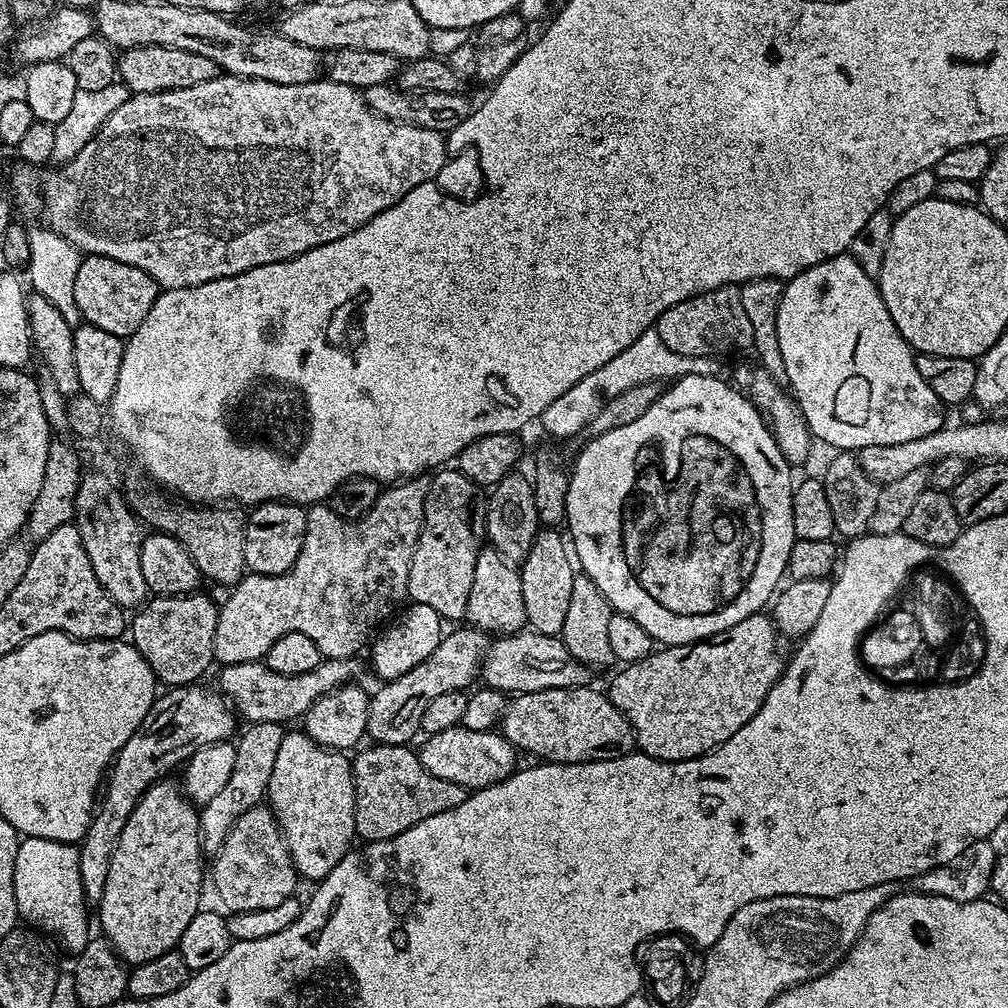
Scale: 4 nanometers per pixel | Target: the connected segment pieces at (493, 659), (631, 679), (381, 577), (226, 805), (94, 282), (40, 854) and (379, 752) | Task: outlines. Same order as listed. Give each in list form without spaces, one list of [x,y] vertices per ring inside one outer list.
[[[521,630],[501,635],[489,643],[480,666],[480,676],[487,687],[505,694],[537,692],[551,688],[583,688],[589,669],[578,662],[559,636]]]
[[[759,611],[752,616],[742,618],[742,622],[738,622],[734,626],[708,637],[707,640],[695,640],[692,644],[670,644],[661,647],[659,650],[653,650],[649,656],[641,660],[635,660],[633,664],[624,664],[621,667],[621,672],[609,682],[608,688],[606,687],[606,695],[609,702],[630,722],[632,731],[636,734],[636,748],[639,751],[655,760],[698,758],[702,754],[712,752],[718,746],[722,746],[722,742],[726,742],[726,738],[734,738],[734,734],[738,734],[738,730],[742,730],[742,726],[746,726],[746,722],[750,722],[750,718],[754,718],[754,714],[758,714],[766,694],[770,694],[770,690],[775,686],[776,680],[783,672],[786,663],[786,656],[780,653],[779,639],[781,640],[781,637],[777,633],[776,625],[772,623],[771,615]]]
[[[409,478],[393,483],[381,491],[371,510],[359,520],[342,518],[324,502],[311,505],[307,509],[306,538],[294,566],[290,566],[290,570],[280,576],[245,575],[229,591],[232,593],[225,598],[224,604],[222,600],[219,605],[218,626],[214,630],[215,659],[221,665],[263,661],[270,646],[274,646],[274,642],[278,642],[282,634],[291,632],[310,634],[321,657],[329,660],[352,658],[360,654],[356,652],[363,648],[365,651],[370,637],[381,627],[380,620],[387,621],[405,603],[408,596],[410,562],[414,558],[414,550],[418,546],[422,530],[427,493],[428,480],[424,478]]]
[[[274,722],[249,723],[244,733],[239,733],[240,740],[235,741],[236,757],[234,758],[234,774],[222,786],[218,798],[210,798],[199,809],[200,813],[200,847],[209,857],[215,858],[222,850],[222,842],[226,842],[226,834],[238,822],[246,810],[263,805],[270,786],[270,773],[274,770],[274,761],[278,749],[282,747],[282,738],[286,731],[285,725]]]
[[[85,255],[78,266],[78,278],[74,278],[74,302],[78,302],[81,317],[87,323],[99,326],[121,338],[127,338],[142,326],[146,314],[150,314],[150,306],[154,306],[162,289],[146,270],[138,270],[138,266],[126,266],[126,262],[118,262],[105,256]]]
[[[33,836],[21,839],[14,860],[14,894],[17,915],[27,925],[50,937],[70,956],[85,949],[92,933],[77,845]]]
[[[373,743],[371,747],[361,747],[355,753],[357,756],[351,757],[352,777],[356,791],[356,835],[361,841],[364,839],[364,842],[371,842],[394,838],[402,834],[402,830],[410,830],[410,826],[426,818],[434,818],[434,814],[442,814],[446,810],[454,810],[454,806],[462,806],[462,802],[470,795],[469,789],[458,786],[458,782],[450,782],[446,778],[438,778],[430,774],[430,770],[422,766],[419,755],[407,744]]]

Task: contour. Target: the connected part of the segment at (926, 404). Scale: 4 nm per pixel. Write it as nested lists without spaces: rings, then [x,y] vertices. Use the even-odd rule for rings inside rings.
[[[850,254],[835,256],[826,262],[818,262],[818,266],[810,266],[810,270],[802,270],[802,274],[785,283],[782,302],[778,302],[778,346],[782,349],[782,362],[786,362],[787,387],[790,389],[792,399],[802,410],[813,437],[819,443],[821,440],[822,443],[836,448],[832,450],[859,450],[866,446],[894,446],[894,442],[914,442],[914,438],[934,434],[939,428],[945,427],[945,405],[941,404],[938,394],[934,394],[934,390],[926,386],[922,374],[918,374],[917,353],[906,342],[906,338],[902,338],[898,326],[894,326],[894,318],[890,318],[890,310],[886,310],[886,302],[882,302],[877,281],[868,276],[866,270],[862,270],[862,266],[858,266],[858,262],[854,262]]]

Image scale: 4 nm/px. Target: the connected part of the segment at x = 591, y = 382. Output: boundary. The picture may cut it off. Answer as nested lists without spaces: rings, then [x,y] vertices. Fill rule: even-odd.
[[[655,330],[643,332],[638,338],[638,342],[626,346],[622,354],[614,354],[606,366],[594,370],[594,374],[586,374],[582,382],[577,382],[575,386],[570,386],[566,394],[561,394],[559,398],[554,398],[546,410],[542,410],[538,421],[556,440],[566,440],[570,436],[576,435],[582,428],[587,429],[592,420],[610,402],[610,398],[618,398],[618,394],[624,394],[639,384],[651,384],[653,382],[671,382],[681,376],[707,376],[715,373],[717,361],[711,356],[683,356],[674,354],[662,338],[658,338]]]

